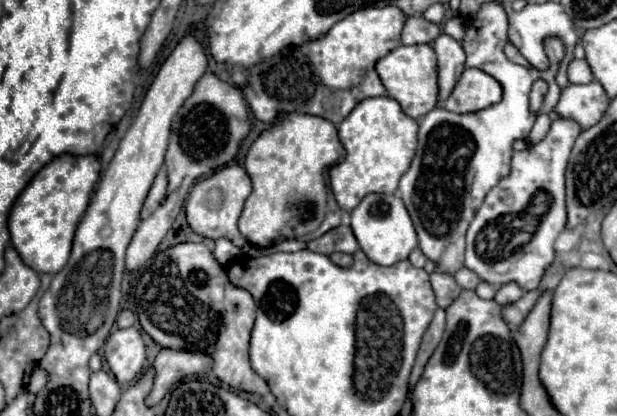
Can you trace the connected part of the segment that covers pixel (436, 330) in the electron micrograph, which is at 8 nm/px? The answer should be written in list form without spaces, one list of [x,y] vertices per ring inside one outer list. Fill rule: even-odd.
[[[438,309],[438,311],[434,313],[434,319],[432,319],[428,331],[424,333],[424,339],[422,339],[422,345],[420,345],[420,351],[418,351],[418,357],[416,357],[412,375],[410,375],[410,389],[418,383],[424,365],[428,363],[430,355],[432,355],[434,349],[438,347],[438,343],[440,343],[440,339],[442,339],[442,333],[444,333],[444,327],[446,327],[446,321],[444,321],[444,309]]]

